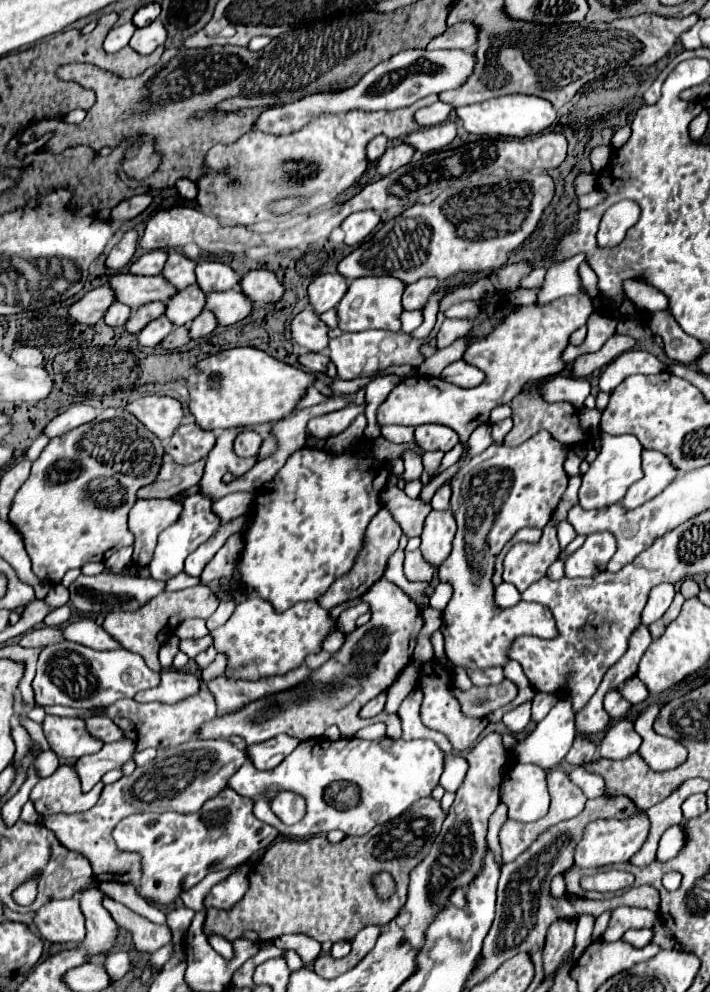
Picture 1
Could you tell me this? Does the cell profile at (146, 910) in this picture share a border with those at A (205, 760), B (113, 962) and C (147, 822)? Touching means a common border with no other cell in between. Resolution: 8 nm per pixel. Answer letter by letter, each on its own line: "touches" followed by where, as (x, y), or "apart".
A: touches (118, 881)
B: apart
C: touches (143, 897)

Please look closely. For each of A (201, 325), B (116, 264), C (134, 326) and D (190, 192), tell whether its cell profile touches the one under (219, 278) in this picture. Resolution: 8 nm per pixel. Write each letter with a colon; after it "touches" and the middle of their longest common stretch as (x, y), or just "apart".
A: apart
B: apart
C: apart
D: apart

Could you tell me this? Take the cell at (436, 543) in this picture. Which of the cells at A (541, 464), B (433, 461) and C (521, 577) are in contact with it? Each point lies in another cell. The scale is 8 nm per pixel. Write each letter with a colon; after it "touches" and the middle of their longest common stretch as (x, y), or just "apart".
A: touches (453, 538)
B: apart
C: apart

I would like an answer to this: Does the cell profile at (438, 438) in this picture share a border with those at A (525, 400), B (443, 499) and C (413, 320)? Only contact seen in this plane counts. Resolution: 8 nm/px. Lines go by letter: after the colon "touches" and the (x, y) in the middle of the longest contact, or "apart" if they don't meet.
A: apart
B: apart
C: apart

